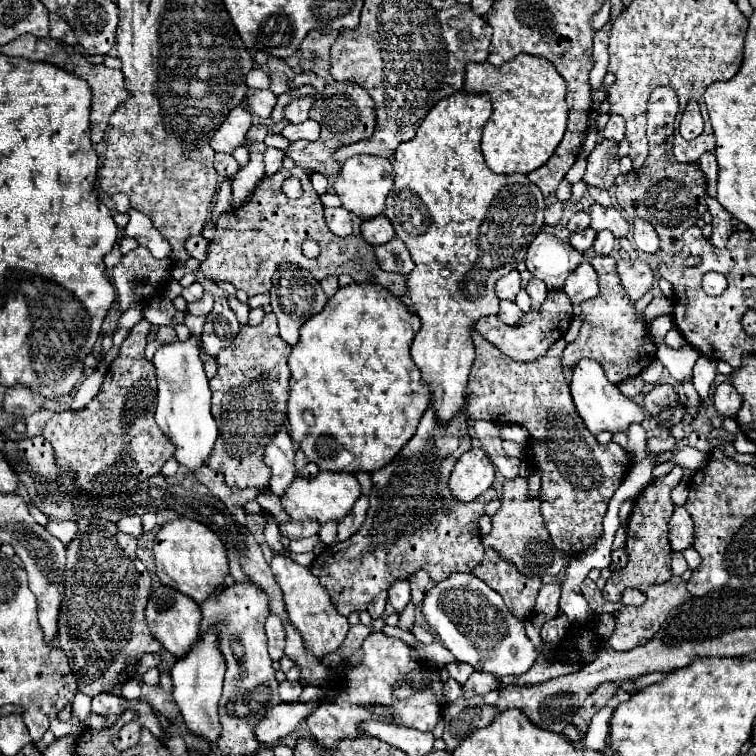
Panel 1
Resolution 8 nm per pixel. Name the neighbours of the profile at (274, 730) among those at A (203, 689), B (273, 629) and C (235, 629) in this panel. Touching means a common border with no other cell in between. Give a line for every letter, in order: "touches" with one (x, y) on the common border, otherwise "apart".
A: apart
B: apart
C: touches (260, 719)

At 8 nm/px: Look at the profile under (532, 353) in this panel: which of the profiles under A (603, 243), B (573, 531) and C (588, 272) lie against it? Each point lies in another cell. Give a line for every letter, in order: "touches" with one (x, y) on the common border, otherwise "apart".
A: apart
B: touches (506, 353)
C: touches (567, 295)

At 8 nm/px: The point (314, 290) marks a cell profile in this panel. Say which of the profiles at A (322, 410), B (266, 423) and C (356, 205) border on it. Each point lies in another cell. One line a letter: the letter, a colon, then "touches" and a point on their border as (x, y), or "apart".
A: touches (307, 320)
B: touches (278, 330)
C: apart

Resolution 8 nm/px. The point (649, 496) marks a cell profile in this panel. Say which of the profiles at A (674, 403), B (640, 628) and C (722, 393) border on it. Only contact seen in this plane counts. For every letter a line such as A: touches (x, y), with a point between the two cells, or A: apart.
A: apart
B: touches (658, 583)
C: apart

